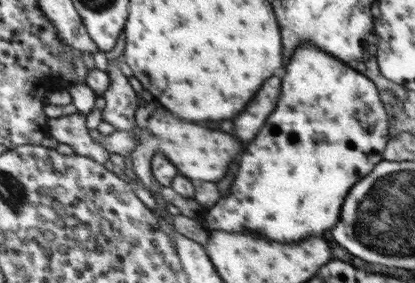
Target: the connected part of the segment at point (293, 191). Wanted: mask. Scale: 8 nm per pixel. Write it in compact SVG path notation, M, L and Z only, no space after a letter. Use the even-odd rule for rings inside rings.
M309 40L298 42L295 54L287 62L287 73L281 79L279 103L257 137L247 145L239 163L239 173L233 181L235 187L229 189L229 199L219 199L214 206L205 209L202 225L209 231L255 231L279 243L293 243L301 241L299 237L321 235L321 231L331 229L339 221L341 205L349 189L373 171L381 159L384 160L382 153L391 138L387 127L387 112L373 81L353 66L325 54ZM237 201L245 211L239 209L237 213L237 207L233 207Z

